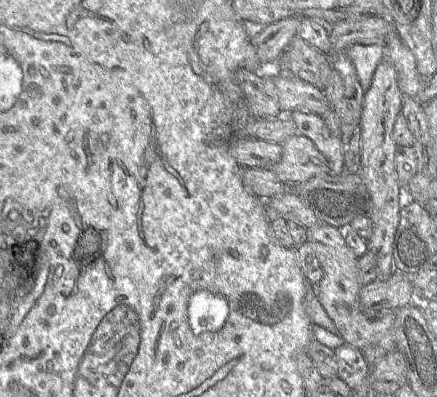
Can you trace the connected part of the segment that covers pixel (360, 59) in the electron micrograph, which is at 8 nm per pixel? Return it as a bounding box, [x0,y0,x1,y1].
[346,44,383,93]

